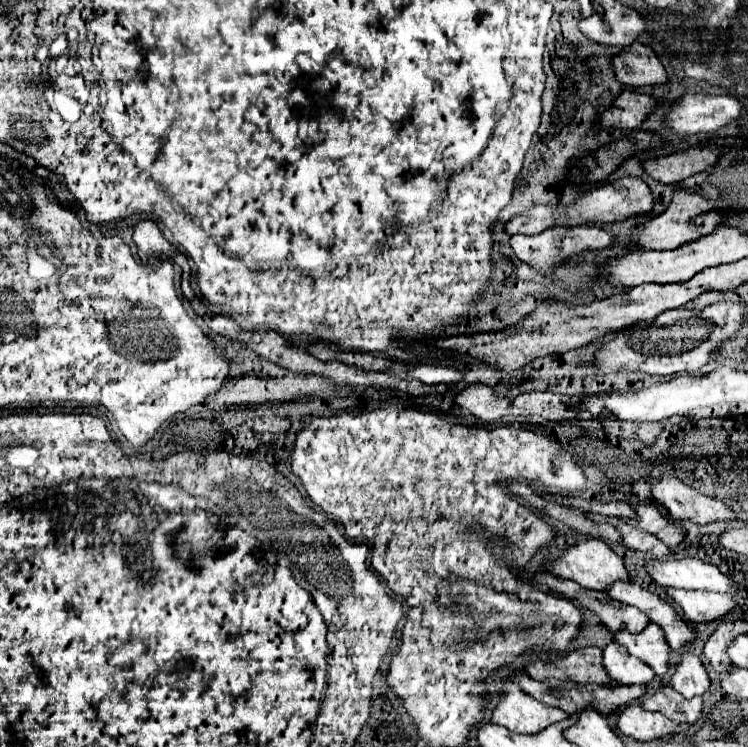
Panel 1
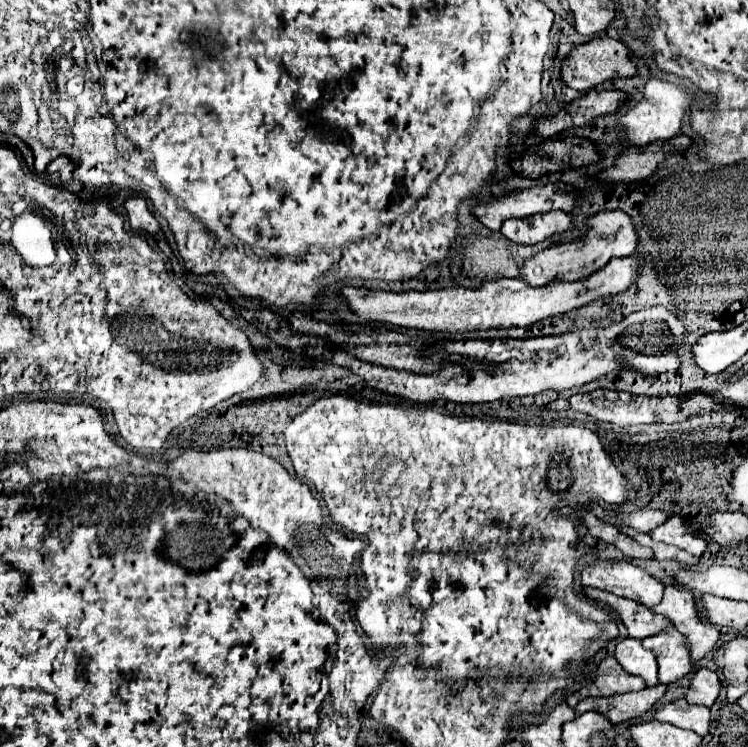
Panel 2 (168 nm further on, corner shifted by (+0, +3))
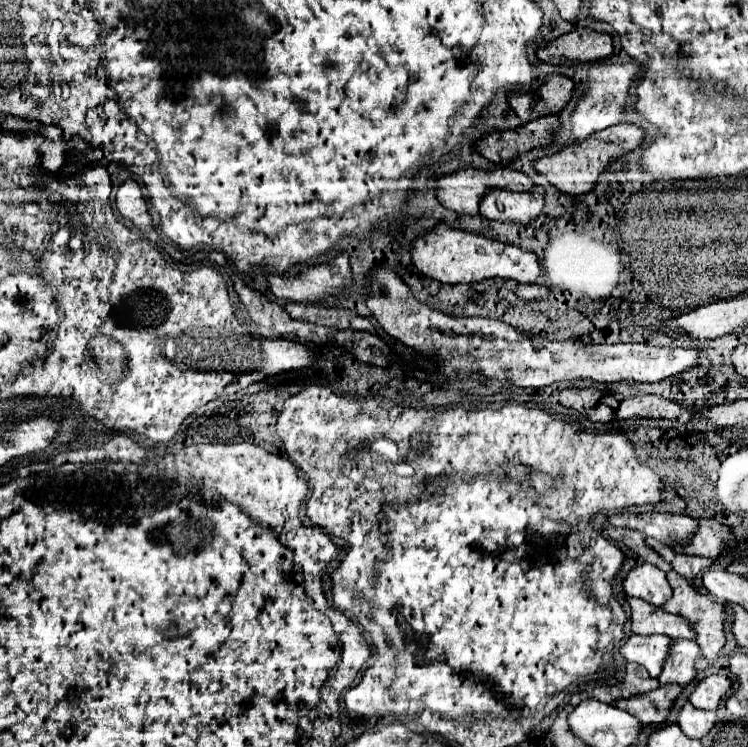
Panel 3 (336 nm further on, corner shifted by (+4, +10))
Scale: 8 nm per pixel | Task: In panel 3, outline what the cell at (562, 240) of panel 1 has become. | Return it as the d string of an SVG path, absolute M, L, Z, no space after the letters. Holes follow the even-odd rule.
M543 188L533 192L511 192L511 190L491 190L485 192L479 204L479 212L485 218L501 222L529 224L539 216L543 208Z

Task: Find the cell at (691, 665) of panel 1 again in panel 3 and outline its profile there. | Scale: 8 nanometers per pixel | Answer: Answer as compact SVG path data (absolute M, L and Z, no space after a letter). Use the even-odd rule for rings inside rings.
M711 674L703 678L691 694L691 704L701 710L717 710L723 696L731 688L731 678L723 674Z

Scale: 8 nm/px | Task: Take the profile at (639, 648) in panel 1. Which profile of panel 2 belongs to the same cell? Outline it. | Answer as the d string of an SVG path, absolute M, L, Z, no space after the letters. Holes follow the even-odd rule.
M667 627L665 631L647 637L641 643L655 653L661 683L669 685L691 671L691 657L687 653L685 637L675 627Z

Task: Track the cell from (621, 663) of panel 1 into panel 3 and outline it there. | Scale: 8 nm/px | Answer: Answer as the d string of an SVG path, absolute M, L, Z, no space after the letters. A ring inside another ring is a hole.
M633 634L627 644L621 648L621 654L627 658L627 662L635 662L647 668L647 672L657 678L663 670L663 664L667 660L669 648L673 644L673 638L669 636L639 636Z

